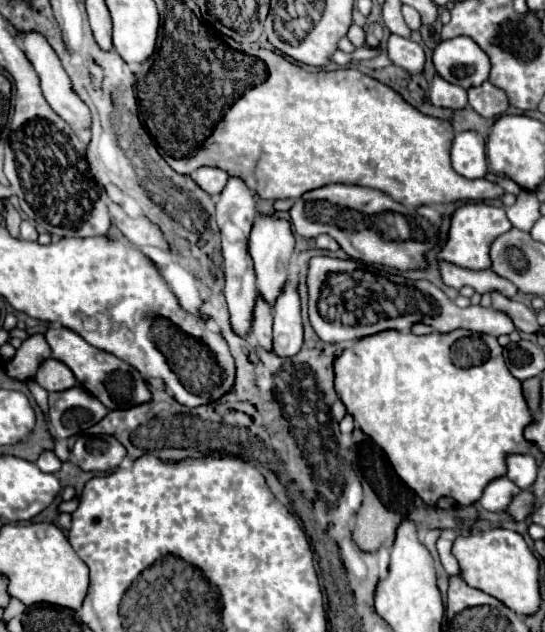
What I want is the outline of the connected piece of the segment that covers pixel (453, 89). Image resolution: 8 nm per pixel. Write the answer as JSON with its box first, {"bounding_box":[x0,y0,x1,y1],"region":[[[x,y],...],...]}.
{"bounding_box":[429,73,467,109],"region":[[[435,73],[429,89],[429,100],[435,107],[463,109],[467,105],[467,91]]]}

